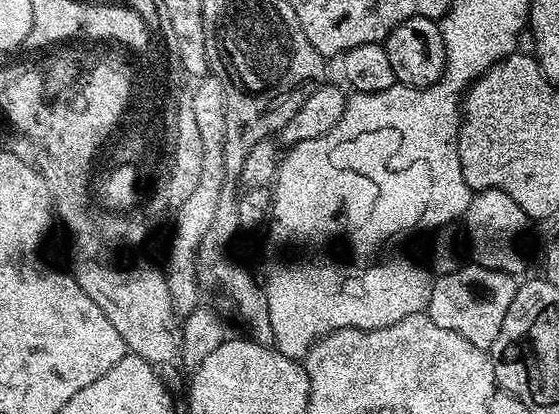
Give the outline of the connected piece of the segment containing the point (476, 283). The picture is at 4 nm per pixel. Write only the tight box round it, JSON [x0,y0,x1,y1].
[425,261,517,349]

